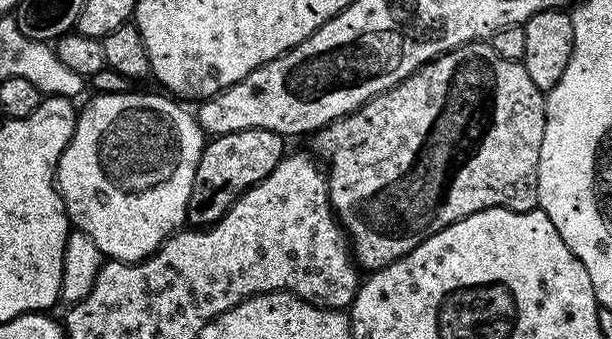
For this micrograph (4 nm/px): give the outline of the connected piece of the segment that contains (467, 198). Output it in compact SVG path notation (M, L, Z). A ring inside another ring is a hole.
M488 41L468 42L448 50L445 54L440 54L437 58L432 58L430 62L420 66L414 74L395 84L395 88L375 96L370 102L364 102L355 112L337 118L322 130L316 131L318 150L316 153L327 167L329 205L332 206L338 222L341 223L342 230L348 235L349 245L358 267L365 272L382 270L387 264L399 260L404 254L423 244L423 240L435 236L435 232L475 212L483 212L491 208L503 208L515 212L538 209L539 148L543 148L545 99L546 95L539 88L535 88L531 76L527 76L527 68L524 64L503 60L503 56L499 56L499 52L495 52L495 48Z

